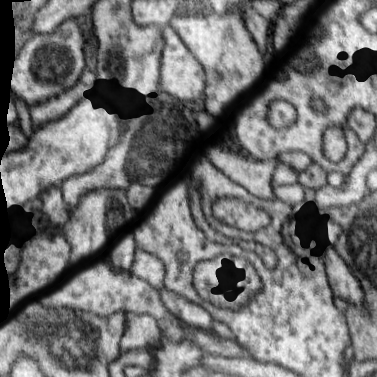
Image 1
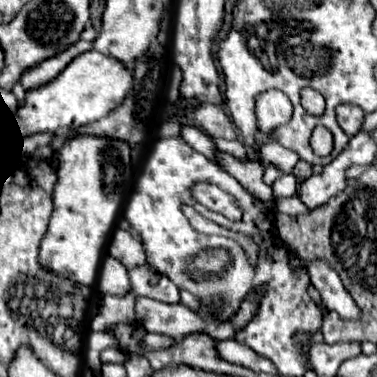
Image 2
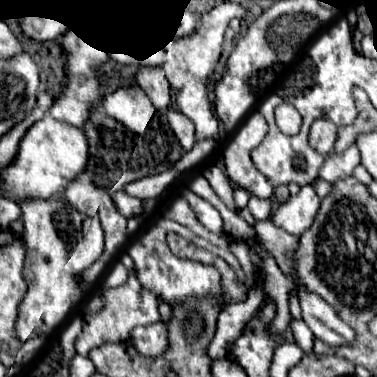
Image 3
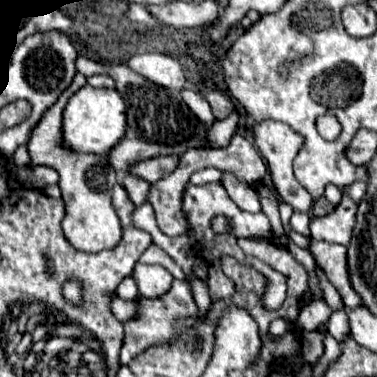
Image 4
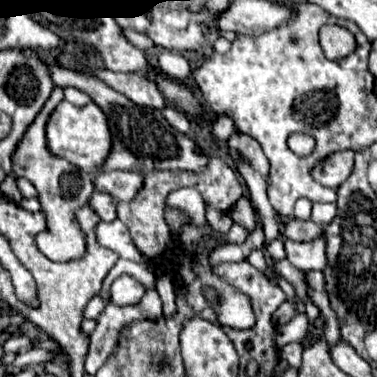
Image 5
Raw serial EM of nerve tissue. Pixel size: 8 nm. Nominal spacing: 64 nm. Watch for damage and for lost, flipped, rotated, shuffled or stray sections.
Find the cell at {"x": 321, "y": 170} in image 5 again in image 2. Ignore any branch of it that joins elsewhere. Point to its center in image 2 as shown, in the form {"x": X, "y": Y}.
{"x": 351, "y": 118}

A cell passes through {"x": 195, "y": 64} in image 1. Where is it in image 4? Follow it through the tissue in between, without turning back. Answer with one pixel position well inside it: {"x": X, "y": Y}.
{"x": 162, "y": 70}

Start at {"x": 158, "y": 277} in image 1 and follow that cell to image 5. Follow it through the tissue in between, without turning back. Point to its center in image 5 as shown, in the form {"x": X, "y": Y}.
{"x": 126, "y": 291}

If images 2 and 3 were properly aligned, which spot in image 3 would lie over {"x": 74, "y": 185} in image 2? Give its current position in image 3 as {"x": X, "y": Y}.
{"x": 37, "y": 262}

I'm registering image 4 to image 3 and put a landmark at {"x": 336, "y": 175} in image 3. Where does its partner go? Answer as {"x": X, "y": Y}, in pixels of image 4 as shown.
{"x": 376, "y": 181}

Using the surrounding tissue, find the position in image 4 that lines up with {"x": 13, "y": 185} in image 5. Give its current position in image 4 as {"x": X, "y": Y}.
{"x": 38, "y": 172}

